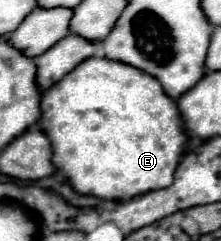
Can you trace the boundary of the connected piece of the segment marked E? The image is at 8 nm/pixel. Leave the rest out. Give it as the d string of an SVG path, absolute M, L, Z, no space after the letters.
M88 58L42 94L40 110L40 130L52 140L52 164L72 184L74 192L102 200L124 200L172 184L188 138L176 102L164 94L154 76L108 58Z

